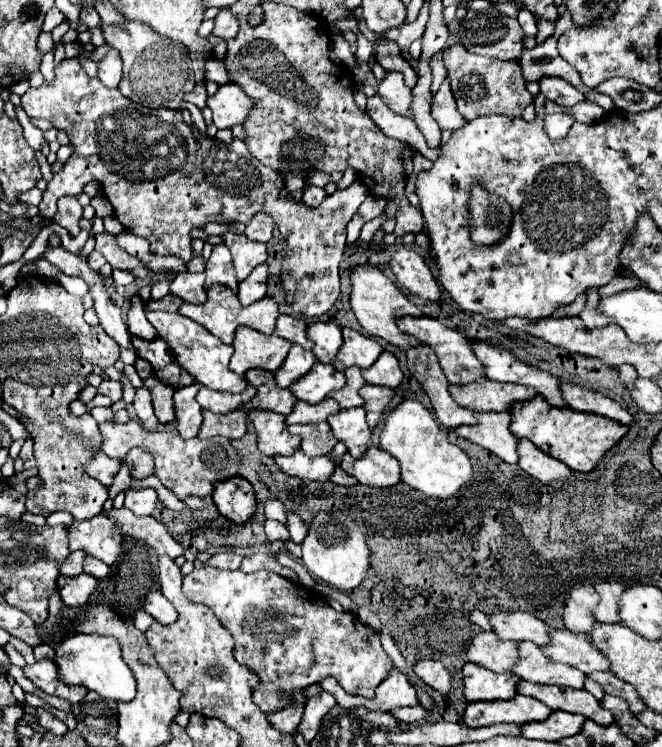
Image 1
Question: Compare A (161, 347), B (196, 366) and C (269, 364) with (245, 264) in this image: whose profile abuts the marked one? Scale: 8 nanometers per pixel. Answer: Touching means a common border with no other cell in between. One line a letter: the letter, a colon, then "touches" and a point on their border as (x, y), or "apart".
A: apart
B: apart
C: apart

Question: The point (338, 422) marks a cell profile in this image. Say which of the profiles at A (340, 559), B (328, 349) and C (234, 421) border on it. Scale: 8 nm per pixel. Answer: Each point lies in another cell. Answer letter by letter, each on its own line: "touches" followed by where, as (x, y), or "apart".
A: apart
B: apart
C: apart

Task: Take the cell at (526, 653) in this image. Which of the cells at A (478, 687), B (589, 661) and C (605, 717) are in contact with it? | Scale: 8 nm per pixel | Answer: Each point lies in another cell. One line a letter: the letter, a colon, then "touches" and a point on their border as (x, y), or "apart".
A: touches (515, 674)
B: touches (561, 663)
C: touches (551, 684)

